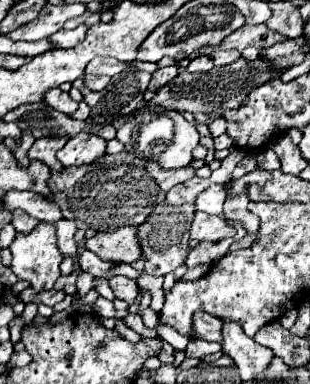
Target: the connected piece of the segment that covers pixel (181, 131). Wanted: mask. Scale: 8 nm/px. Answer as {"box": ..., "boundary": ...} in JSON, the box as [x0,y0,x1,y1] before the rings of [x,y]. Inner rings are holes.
{"box":[159,112,199,168],"boundary":[[[169,112],[169,116],[175,120],[175,134],[167,146],[167,160],[159,160],[159,164],[163,168],[183,168],[193,160],[191,150],[199,144],[199,132],[179,112]]]}

